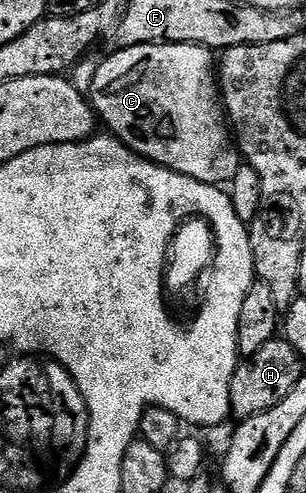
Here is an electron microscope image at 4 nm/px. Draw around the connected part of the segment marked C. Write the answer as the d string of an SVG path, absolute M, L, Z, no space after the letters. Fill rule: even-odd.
M124 46L112 54L92 74L90 105L99 121L109 126L133 154L164 166L167 170L190 176L202 184L223 187L239 172L242 155L230 137L230 126L218 89L213 51L204 46Z

